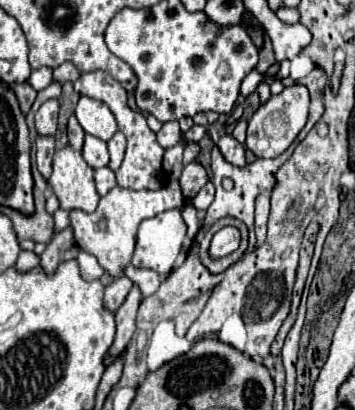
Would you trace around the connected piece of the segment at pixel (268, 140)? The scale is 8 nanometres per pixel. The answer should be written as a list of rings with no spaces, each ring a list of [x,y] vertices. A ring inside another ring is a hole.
[[[293,84],[293,86],[283,88],[281,94],[271,96],[265,104],[261,104],[255,110],[253,118],[249,120],[249,128],[247,128],[247,148],[259,158],[277,158],[291,146],[291,142],[297,138],[297,134],[305,126],[307,112],[309,112],[307,86]]]

